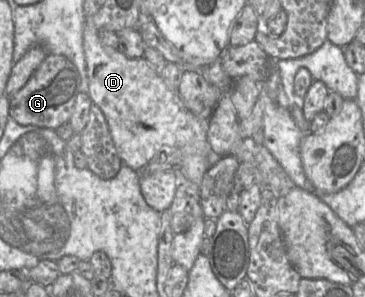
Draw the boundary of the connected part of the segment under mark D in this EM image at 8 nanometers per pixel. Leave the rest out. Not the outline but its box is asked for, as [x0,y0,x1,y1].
[83,21,212,187]

